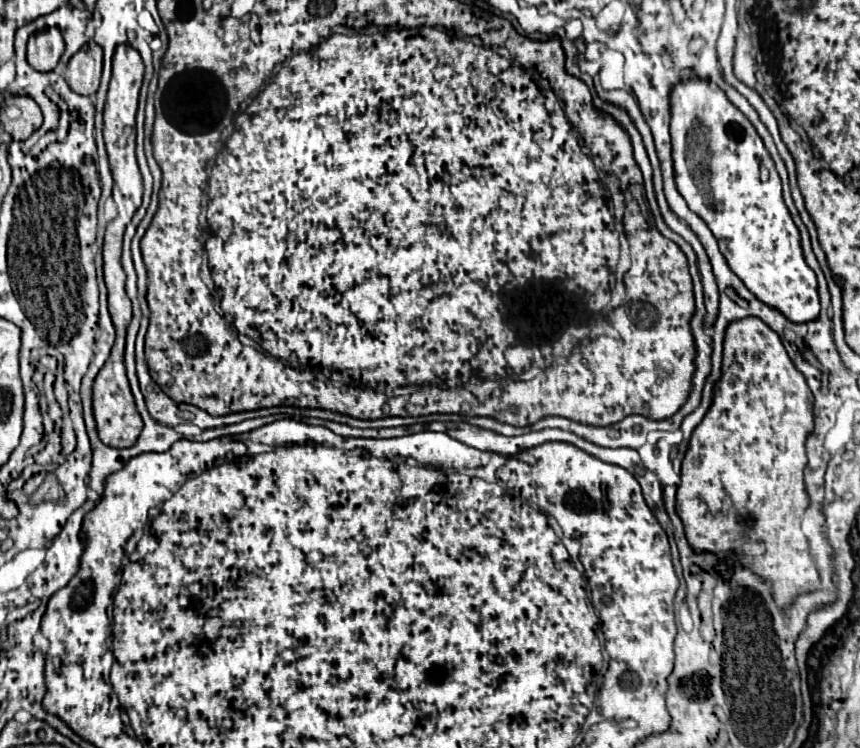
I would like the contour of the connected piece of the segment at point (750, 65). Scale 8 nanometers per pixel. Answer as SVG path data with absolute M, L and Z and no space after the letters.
M745 35L739 39L739 45L735 49L735 59L733 59L733 67L735 67L735 75L749 87L757 89L757 81L755 81L755 59L751 57L751 39Z

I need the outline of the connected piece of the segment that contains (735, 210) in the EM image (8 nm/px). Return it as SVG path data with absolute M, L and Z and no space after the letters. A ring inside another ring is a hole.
M689 77L689 79L685 79L685 81L677 81L677 85L673 85L673 89L671 89L671 93L669 93L669 105L671 105L671 155L673 155L673 165L675 165L675 183L677 183L677 189L679 189L679 193L683 195L683 199L687 201L689 209L691 209L693 213L697 213L697 215L707 223L707 227L711 229L711 233L715 235L715 239L717 239L717 243L719 243L719 249L721 249L721 253L723 253L727 265L731 267L731 271L745 283L745 287L747 287L761 303L769 305L771 309L777 309L777 311L783 313L789 321L799 323L799 325L801 325L801 323L809 323L809 321L817 321L819 311L821 311L821 305L819 305L819 291L817 291L817 277L815 277L813 269L811 269L811 267L807 265L807 261L805 261L805 255L803 255L803 249L801 249L801 235L799 235L799 229L795 227L795 223L793 223L793 219L791 219L791 213L787 211L787 207L785 207L785 203L783 203L781 181L773 181L773 179L777 179L779 175L777 175L773 163L769 161L771 155L769 155L769 151L765 149L765 145L763 145L761 137L757 135L755 127L751 125L751 121L725 97L725 91L723 91L723 89L719 89L719 87L713 85L711 81L705 81L703 77ZM763 167L773 175L773 177L769 177L769 181L765 181L765 183L761 183L761 179L759 179L759 173L761 173Z

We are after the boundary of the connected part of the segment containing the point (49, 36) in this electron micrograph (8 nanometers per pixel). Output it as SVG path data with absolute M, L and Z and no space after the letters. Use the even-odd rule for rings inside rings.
M47 27L29 37L27 61L39 73L49 73L57 67L63 51L65 51L65 43L61 31L57 27Z

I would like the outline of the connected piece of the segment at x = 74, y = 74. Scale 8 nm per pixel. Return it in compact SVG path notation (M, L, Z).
M89 41L81 47L79 53L71 57L65 69L65 81L67 85L79 93L79 95L95 95L99 89L101 79L101 65L103 65L103 49Z

